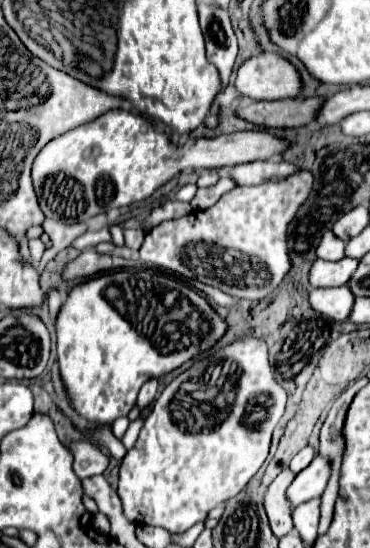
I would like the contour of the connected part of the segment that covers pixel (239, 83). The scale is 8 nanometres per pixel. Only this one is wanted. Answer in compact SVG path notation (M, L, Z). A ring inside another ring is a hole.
M279 54L251 56L235 76L235 88L251 100L283 100L303 92L299 70Z

